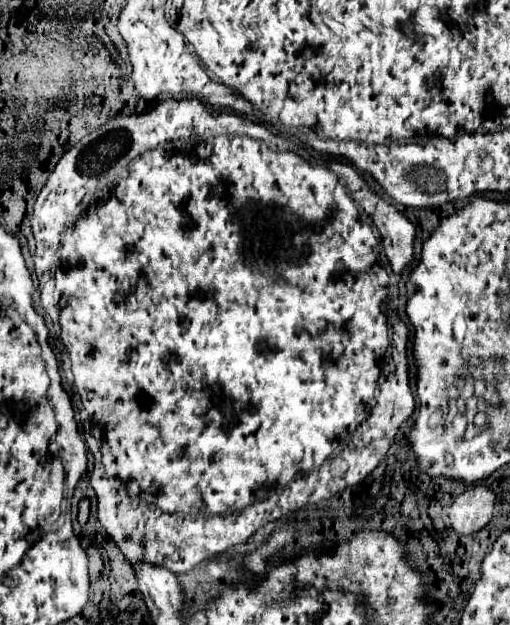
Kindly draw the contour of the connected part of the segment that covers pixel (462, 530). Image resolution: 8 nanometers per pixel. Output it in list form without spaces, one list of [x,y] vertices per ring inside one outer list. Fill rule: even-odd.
[[[468,484],[450,506],[450,522],[458,534],[474,534],[484,528],[494,510],[494,492],[484,484]]]

